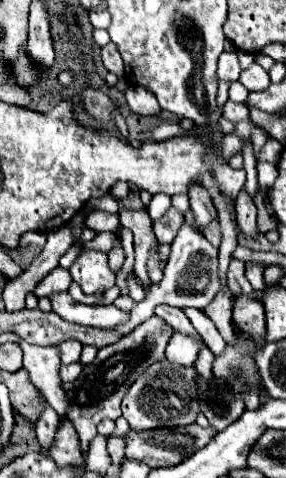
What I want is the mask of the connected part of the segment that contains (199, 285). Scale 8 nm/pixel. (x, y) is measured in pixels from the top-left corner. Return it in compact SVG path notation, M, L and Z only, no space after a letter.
M182 226L176 240L172 242L172 252L168 258L168 264L164 268L164 278L158 284L152 284L152 288L146 292L146 298L142 302L138 302L130 314L128 314L128 324L120 324L118 328L114 328L116 332L120 332L122 336L126 336L128 332L132 332L136 326L140 326L142 322L146 322L150 316L154 316L154 308L160 304L168 304L168 306L176 306L176 308L204 308L212 302L212 298L216 296L216 292L220 290L220 278L218 278L218 250L196 230L192 230L190 226Z

